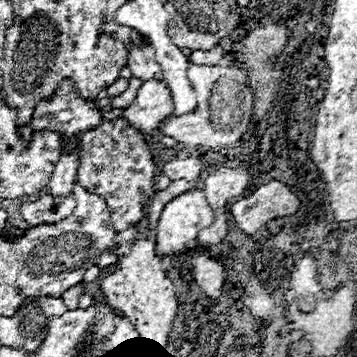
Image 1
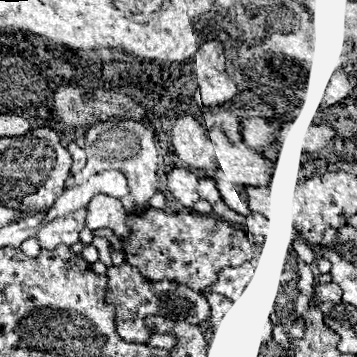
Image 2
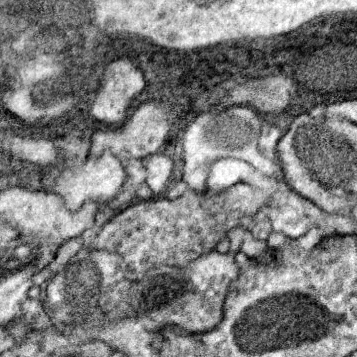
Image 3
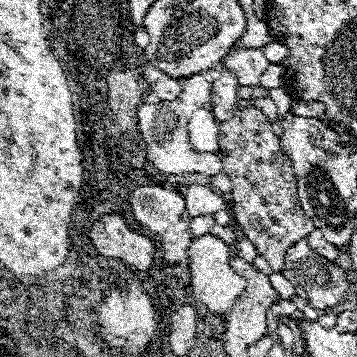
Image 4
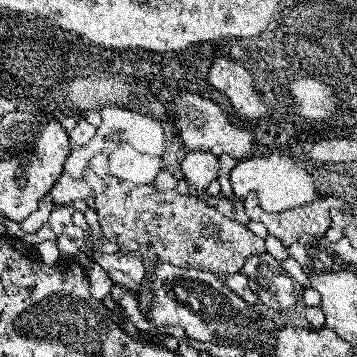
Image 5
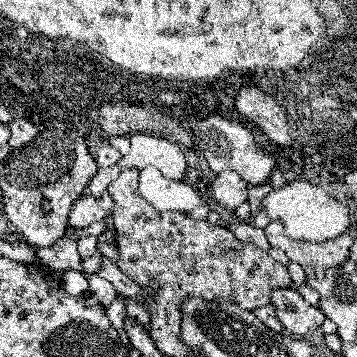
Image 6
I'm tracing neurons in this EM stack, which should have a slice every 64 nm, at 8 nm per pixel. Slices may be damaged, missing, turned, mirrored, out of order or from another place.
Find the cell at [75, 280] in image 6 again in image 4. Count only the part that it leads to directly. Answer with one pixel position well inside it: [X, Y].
[274, 52]

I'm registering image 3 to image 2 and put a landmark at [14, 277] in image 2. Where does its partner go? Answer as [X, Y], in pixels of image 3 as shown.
[329, 265]

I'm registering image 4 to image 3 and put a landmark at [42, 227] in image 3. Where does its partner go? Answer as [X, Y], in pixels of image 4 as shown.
[261, 314]

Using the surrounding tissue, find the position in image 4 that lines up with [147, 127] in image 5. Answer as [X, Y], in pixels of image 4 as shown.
[158, 154]

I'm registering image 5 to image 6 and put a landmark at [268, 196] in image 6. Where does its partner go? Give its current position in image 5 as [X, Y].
[243, 166]

